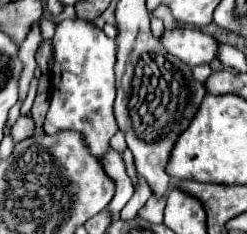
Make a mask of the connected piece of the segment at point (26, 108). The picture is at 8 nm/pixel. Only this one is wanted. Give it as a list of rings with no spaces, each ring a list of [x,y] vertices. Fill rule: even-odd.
[[[34,77],[34,79],[32,79],[32,81],[30,82],[28,96],[26,97],[25,101],[23,102],[22,108],[20,110],[21,115],[27,115],[30,113],[32,104],[36,97],[37,85],[38,85],[38,79]]]

